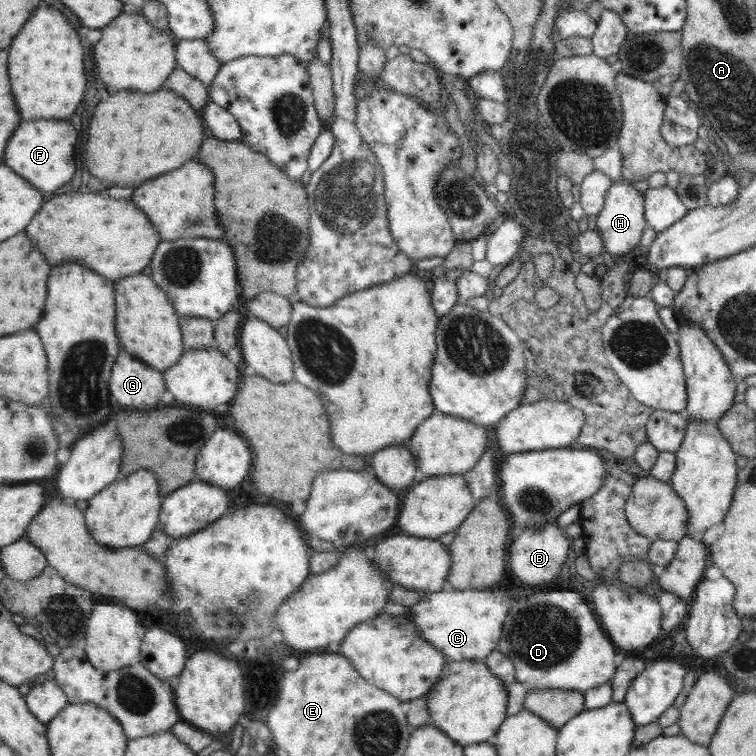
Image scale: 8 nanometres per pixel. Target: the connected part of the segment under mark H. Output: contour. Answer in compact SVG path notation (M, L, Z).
M624 178L614 182L608 189L602 210L597 214L596 226L602 237L604 250L608 254L612 254L612 256L628 254L639 244L643 230L647 227L643 193Z

